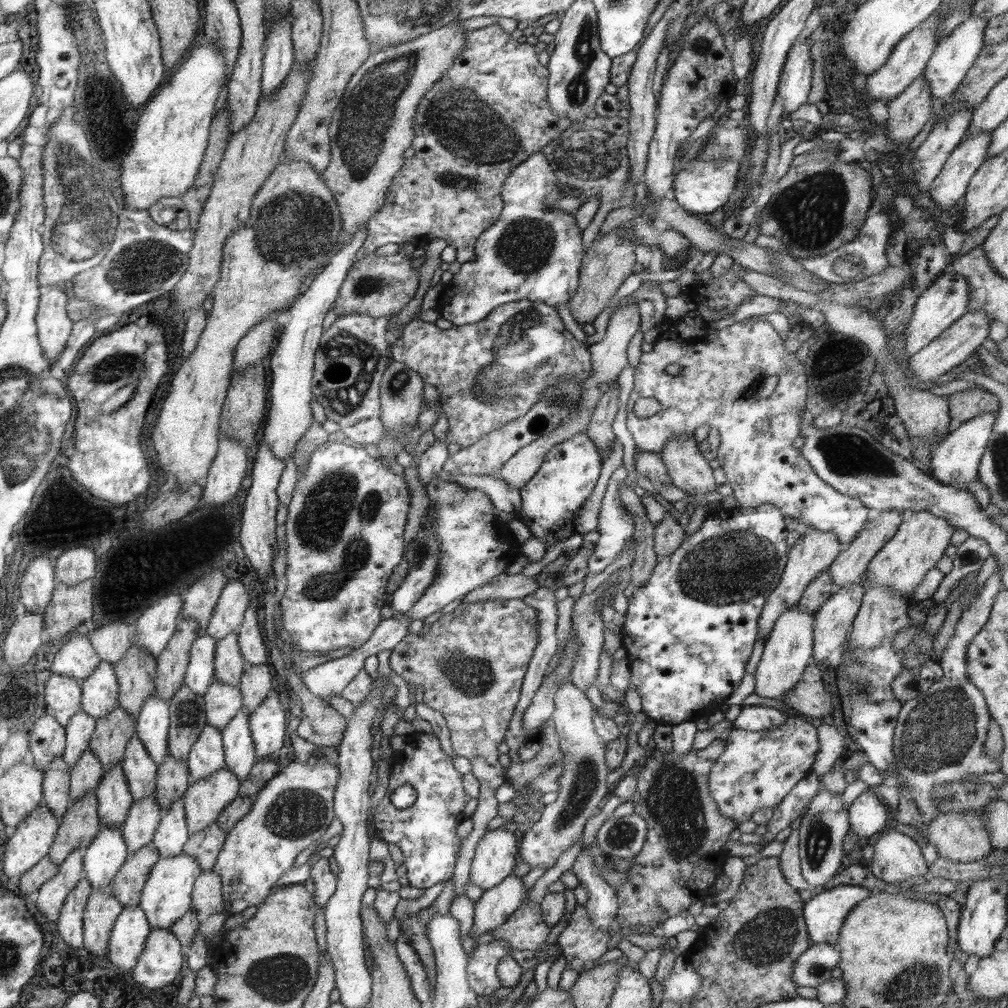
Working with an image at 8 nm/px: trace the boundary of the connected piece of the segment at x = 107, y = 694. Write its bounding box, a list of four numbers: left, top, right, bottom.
[80,661,118,718]

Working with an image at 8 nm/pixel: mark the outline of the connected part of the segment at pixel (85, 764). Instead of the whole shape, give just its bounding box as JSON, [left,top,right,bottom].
[71,750,103,799]

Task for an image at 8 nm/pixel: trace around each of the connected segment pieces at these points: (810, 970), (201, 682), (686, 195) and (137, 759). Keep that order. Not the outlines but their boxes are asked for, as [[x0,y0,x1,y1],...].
[[792,944,839,988],[184,634,217,696],[674,158,742,214],[121,734,158,802]]

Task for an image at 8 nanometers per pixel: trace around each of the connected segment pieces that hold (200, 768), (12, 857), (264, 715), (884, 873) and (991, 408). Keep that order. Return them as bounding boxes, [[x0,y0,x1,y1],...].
[[186,724,226,781],[4,803,60,878],[249,690,290,759],[868,827,929,885],[949,387,999,429]]

